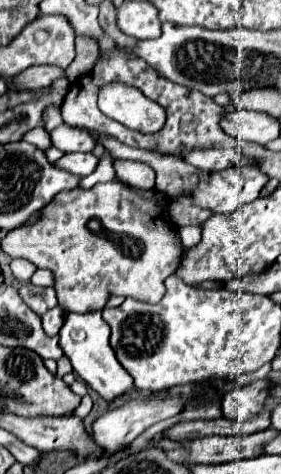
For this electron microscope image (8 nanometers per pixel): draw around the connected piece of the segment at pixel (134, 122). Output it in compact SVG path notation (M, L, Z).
M116 81L102 85L98 94L98 107L105 115L118 123L122 123L130 129L138 129L142 133L156 133L164 127L164 121L166 121L166 113L160 105L156 105L152 99L144 97L140 93L140 89L130 87L130 85L118 85Z

